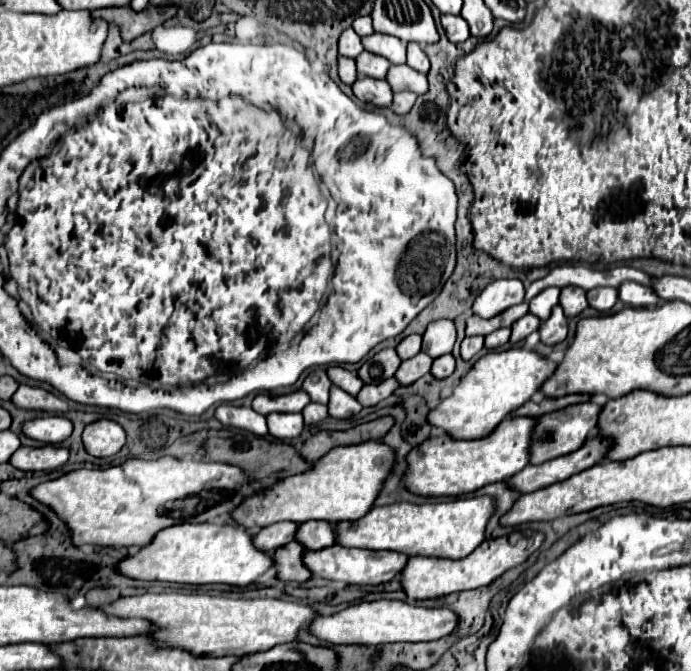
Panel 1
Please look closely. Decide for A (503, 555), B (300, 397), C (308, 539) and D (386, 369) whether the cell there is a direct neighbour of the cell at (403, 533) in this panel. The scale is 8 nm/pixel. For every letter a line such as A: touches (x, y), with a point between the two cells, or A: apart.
A: touches (448, 558)
B: apart
C: touches (335, 534)
D: apart

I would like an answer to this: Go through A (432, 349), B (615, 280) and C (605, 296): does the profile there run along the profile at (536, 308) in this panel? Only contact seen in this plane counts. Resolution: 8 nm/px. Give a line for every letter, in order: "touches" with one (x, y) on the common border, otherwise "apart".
A: apart
B: touches (544, 290)
C: apart

